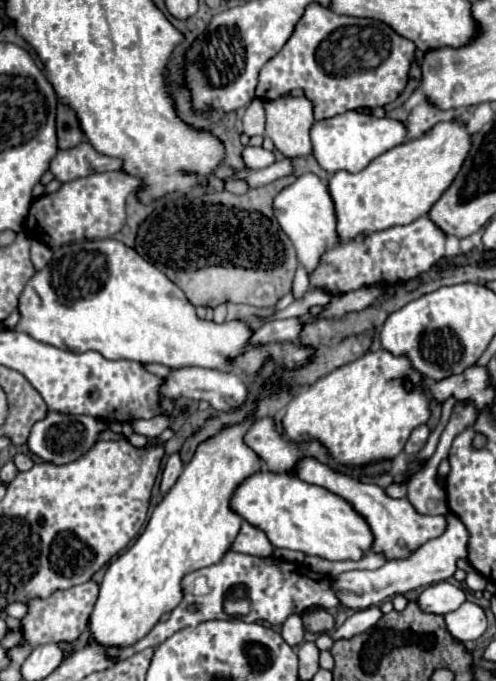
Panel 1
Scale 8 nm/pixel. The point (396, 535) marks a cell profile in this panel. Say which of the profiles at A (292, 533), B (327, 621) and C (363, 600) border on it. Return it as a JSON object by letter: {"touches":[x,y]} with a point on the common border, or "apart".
{"A":{"touches":[345,501]},"B":"apart","C":{"touches":[424,543]}}

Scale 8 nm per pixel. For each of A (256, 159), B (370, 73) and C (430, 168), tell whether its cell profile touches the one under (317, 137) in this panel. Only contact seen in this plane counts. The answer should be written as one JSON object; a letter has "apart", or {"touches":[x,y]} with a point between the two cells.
{"A":"apart","B":{"touches":[342,113]},"C":{"touches":[370,161]}}

